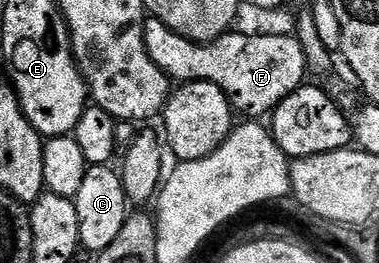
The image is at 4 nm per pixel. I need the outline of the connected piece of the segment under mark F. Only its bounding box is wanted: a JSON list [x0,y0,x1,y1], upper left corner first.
[142,16,308,119]

